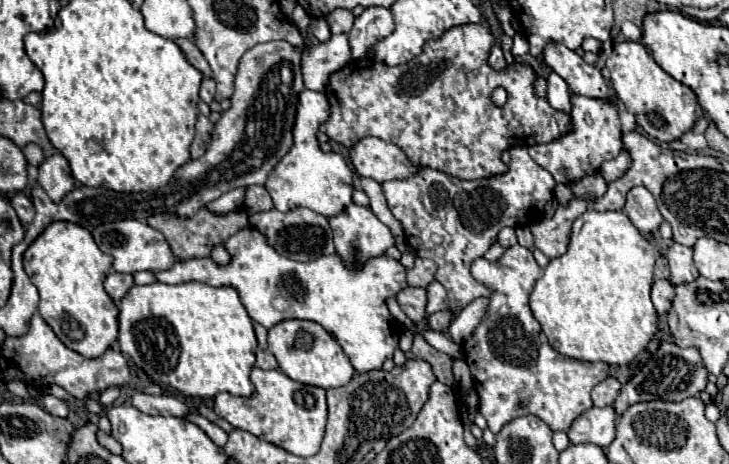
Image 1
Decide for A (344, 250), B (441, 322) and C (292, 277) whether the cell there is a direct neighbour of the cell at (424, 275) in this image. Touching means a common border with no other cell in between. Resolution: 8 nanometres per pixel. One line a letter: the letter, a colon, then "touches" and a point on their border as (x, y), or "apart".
A: apart
B: apart
C: touches (405, 277)

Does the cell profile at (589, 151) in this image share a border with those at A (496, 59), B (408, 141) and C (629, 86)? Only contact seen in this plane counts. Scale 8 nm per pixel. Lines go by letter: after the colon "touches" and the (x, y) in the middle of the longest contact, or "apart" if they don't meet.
A: apart
B: touches (554, 138)
C: touches (619, 101)

